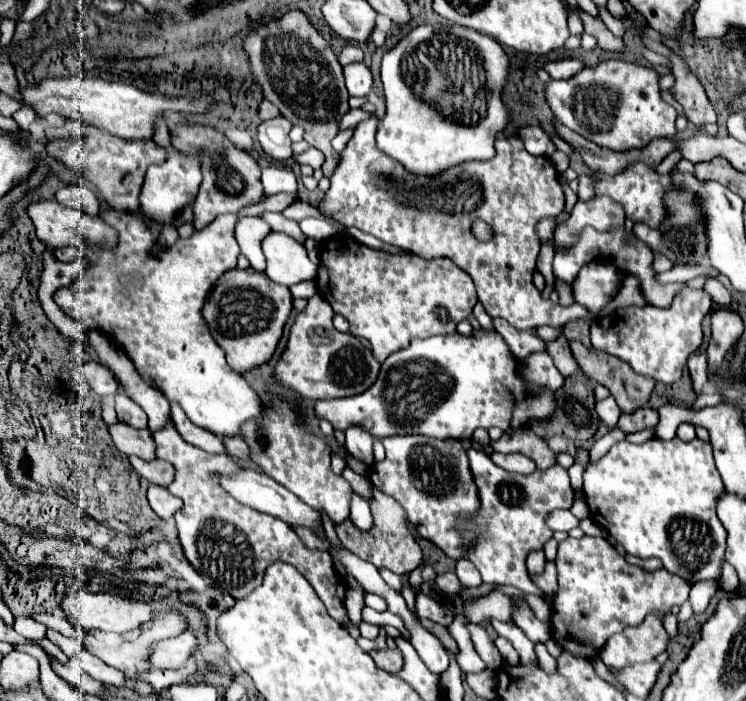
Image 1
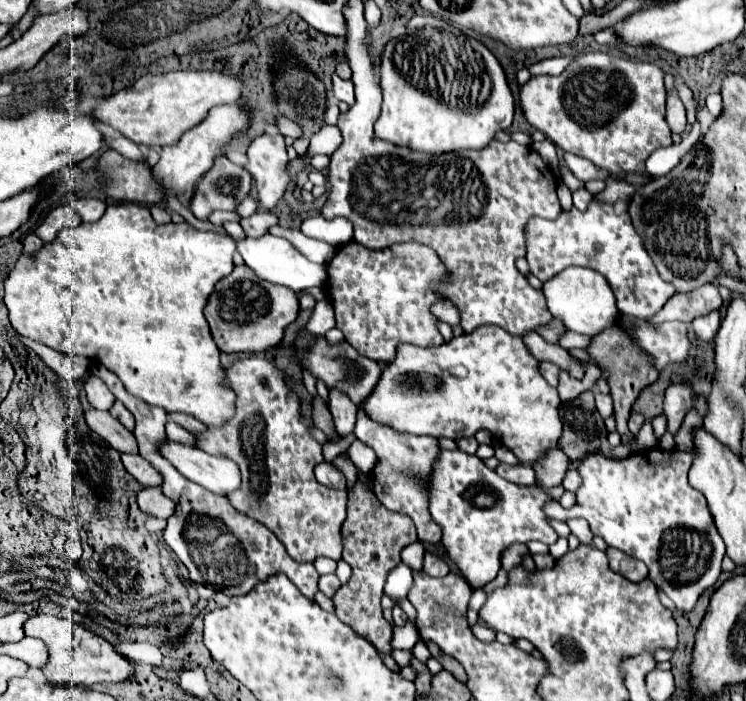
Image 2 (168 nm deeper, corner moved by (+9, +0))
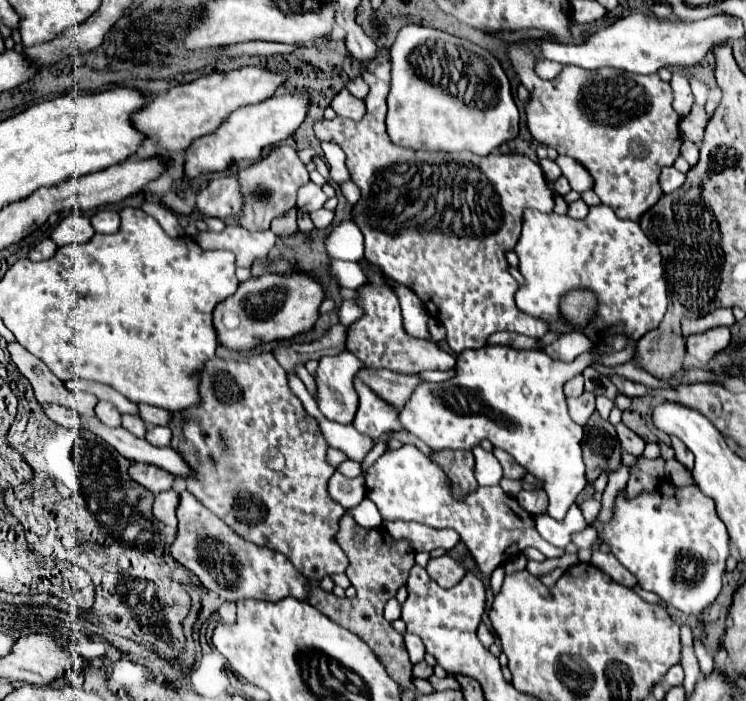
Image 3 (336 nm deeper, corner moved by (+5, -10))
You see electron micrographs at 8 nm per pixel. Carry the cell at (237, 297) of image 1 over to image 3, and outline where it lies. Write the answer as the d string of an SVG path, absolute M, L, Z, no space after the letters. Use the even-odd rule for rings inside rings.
M280 275L252 277L238 285L238 291L216 305L214 329L220 345L232 351L252 351L258 345L292 339L314 327L322 303L322 287L302 275L302 279L282 279Z

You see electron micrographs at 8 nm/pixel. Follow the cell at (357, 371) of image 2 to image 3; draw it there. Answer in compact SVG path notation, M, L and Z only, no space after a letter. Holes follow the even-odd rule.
M360 369L356 377L364 385L368 385L380 399L384 399L396 409L402 409L406 399L410 399L414 387L422 383L418 375L400 375L382 369Z

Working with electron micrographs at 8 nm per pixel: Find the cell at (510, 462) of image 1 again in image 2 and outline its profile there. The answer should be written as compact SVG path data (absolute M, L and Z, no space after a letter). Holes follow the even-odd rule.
M500 463L496 473L500 477L504 477L506 481L510 483L516 483L516 485L534 485L536 483L536 473L532 467L526 467L526 465L506 465L506 463Z

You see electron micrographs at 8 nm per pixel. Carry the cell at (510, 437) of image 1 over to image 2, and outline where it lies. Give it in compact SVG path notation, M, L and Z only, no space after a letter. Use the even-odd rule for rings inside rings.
M554 449L554 451L548 451L548 455L534 465L534 471L536 471L536 477L544 483L544 487L556 487L556 485L562 485L568 465L570 465L568 457L560 449Z

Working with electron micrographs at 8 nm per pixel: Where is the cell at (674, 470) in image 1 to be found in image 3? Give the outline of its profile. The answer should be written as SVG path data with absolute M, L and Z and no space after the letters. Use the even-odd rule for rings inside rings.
M662 479L660 485L654 491L642 491L636 497L628 497L626 489L622 489L612 507L612 519L600 521L594 519L592 527L596 529L602 543L610 547L610 553L616 555L616 559L636 575L638 583L646 591L654 591L660 595L668 605L674 605L686 615L698 615L710 605L720 589L722 589L722 575L726 569L726 559L730 555L728 549L728 533L724 523L718 519L714 501L700 493L696 485L682 485L676 487L672 481Z

